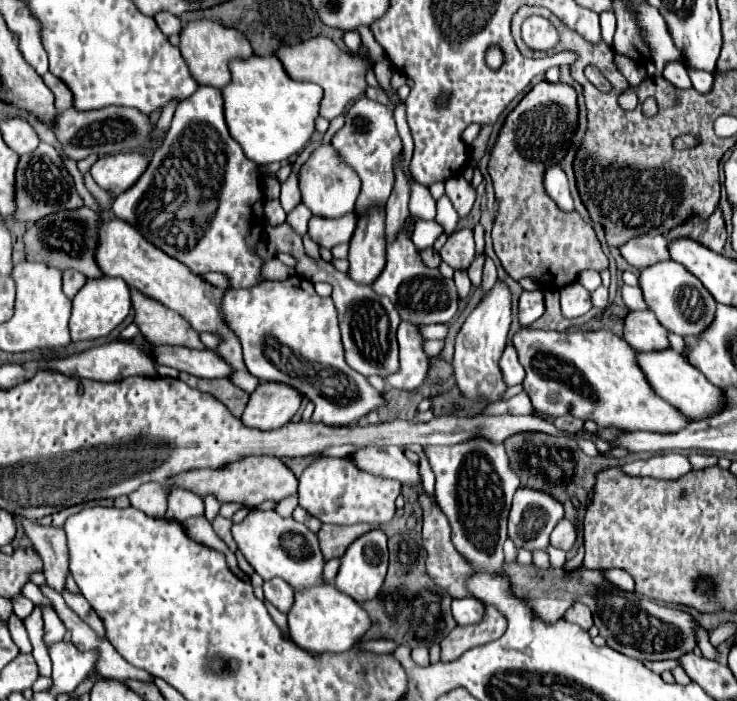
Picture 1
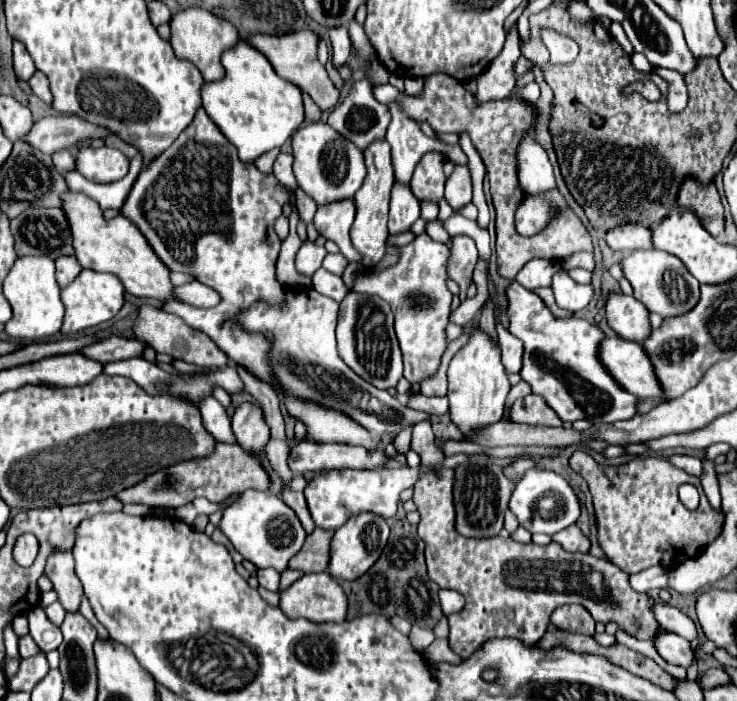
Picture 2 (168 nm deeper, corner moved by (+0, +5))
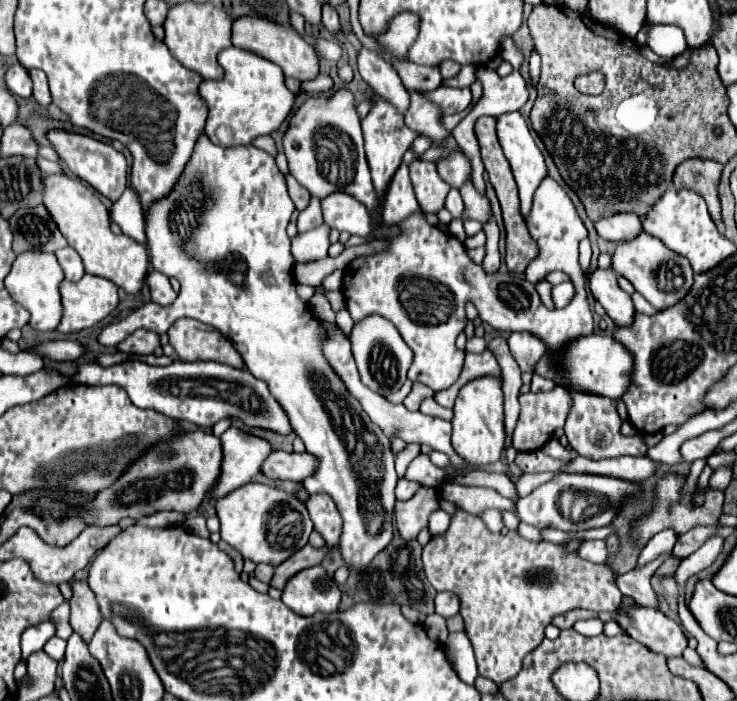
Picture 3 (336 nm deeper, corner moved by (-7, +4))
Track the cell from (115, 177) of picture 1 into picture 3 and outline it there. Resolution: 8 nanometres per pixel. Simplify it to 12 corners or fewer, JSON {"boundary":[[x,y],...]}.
{"boundary":[[63,130],[47,134],[67,168],[111,202],[127,160],[111,144]]}

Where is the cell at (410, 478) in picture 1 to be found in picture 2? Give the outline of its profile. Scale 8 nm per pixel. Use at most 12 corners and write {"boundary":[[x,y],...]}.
{"boundary":[[302,441],[288,453],[292,473],[374,469],[382,449]]}

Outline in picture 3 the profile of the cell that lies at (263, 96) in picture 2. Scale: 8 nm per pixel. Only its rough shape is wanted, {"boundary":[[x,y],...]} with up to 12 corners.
{"boundary":[[241,48],[203,80],[207,136],[224,148],[273,134],[295,110],[281,68]]}

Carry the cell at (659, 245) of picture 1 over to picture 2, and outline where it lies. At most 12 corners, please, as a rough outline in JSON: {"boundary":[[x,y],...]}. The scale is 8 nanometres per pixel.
{"boundary":[[626,223],[604,235],[614,251],[652,249],[650,229]]}

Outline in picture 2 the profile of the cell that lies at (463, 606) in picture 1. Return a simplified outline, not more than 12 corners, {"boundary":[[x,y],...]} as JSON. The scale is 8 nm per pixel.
{"boundary":[[440,589],[440,607],[444,615],[464,607],[464,597],[452,589]]}

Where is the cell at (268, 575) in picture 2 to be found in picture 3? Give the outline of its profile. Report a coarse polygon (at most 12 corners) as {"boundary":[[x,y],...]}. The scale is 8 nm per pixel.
{"boundary":[[257,564],[255,578],[269,584],[275,568],[271,564]]}

